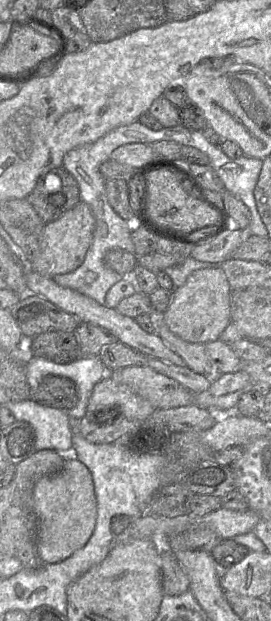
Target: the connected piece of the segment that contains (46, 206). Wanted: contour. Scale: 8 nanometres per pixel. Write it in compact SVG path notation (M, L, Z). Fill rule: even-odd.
M63 166L41 174L26 199L45 224L59 219L82 201L78 182Z

